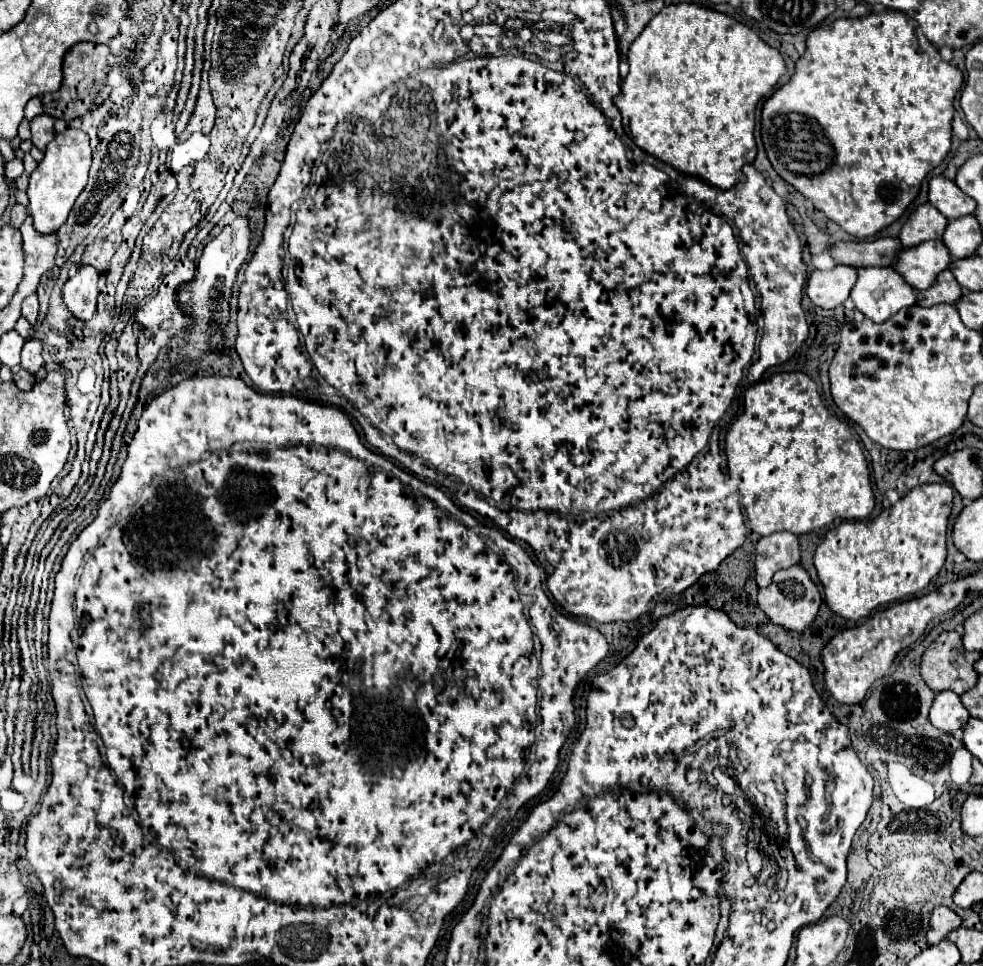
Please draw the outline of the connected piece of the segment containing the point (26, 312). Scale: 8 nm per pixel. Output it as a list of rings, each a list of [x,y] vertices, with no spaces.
[[[32,294],[22,302],[22,316],[34,326],[36,318],[38,318],[38,296]]]

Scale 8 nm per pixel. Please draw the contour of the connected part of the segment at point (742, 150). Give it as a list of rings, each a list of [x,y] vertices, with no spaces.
[[[670,4],[670,6],[662,8],[662,12],[656,14],[648,22],[648,26],[638,34],[638,38],[630,44],[630,48],[628,48],[628,64],[630,64],[630,72],[622,80],[620,94],[614,96],[614,104],[620,110],[622,122],[624,122],[624,130],[634,140],[634,144],[638,148],[642,148],[646,154],[670,164],[680,174],[704,180],[710,186],[728,190],[734,184],[742,182],[744,180],[744,174],[740,172],[742,166],[754,162],[754,158],[756,158],[756,142],[754,142],[754,124],[756,124],[754,122],[754,110],[756,110],[756,104],[758,104],[758,100],[766,98],[774,90],[776,82],[786,72],[786,64],[784,64],[784,58],[780,56],[780,52],[776,48],[768,46],[766,42],[762,42],[756,36],[756,32],[752,32],[748,26],[740,24],[738,20],[734,20],[734,18],[730,18],[726,14],[720,14],[720,12],[712,10],[712,8],[704,8],[704,6],[698,6],[698,4]]]

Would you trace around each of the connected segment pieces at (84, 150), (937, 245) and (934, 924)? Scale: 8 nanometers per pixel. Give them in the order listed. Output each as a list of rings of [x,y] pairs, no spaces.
[[[68,126],[64,132],[56,132],[54,140],[44,150],[44,160],[36,166],[36,170],[30,176],[28,186],[28,210],[34,218],[34,228],[38,232],[56,232],[68,218],[78,194],[84,190],[90,170],[90,138],[84,130]]]
[[[928,240],[914,248],[902,248],[896,258],[892,270],[896,270],[914,290],[932,286],[936,272],[946,270],[950,264],[950,254],[942,240]]]
[[[936,906],[932,910],[932,918],[930,918],[930,928],[926,932],[926,940],[928,944],[936,944],[940,942],[948,932],[960,928],[962,920],[956,912],[952,912],[950,908],[946,906]]]

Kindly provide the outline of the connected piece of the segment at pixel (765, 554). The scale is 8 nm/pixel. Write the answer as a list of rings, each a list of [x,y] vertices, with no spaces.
[[[776,532],[776,534],[764,536],[756,542],[754,550],[756,550],[754,580],[760,588],[764,588],[772,582],[774,572],[778,572],[782,568],[790,568],[800,562],[798,538],[790,532]]]

